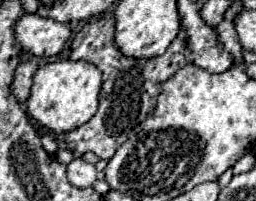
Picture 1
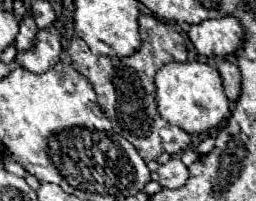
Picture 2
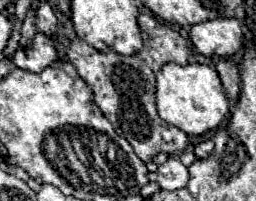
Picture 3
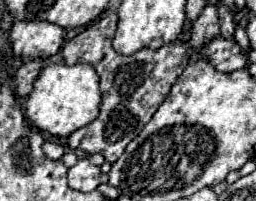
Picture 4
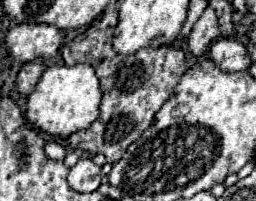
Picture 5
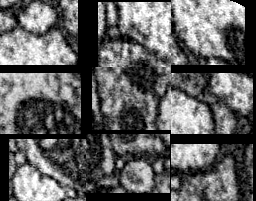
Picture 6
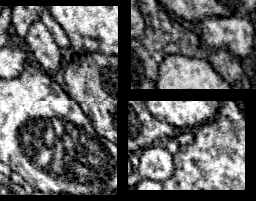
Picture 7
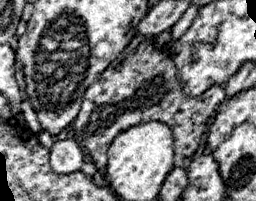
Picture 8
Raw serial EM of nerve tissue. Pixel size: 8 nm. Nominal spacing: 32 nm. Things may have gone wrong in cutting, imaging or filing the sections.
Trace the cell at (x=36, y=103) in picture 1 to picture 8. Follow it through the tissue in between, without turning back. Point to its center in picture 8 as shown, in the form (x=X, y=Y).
(x=141, y=158)

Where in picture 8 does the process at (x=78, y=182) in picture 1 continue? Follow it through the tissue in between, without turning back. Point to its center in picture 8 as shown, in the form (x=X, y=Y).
(x=65, y=156)

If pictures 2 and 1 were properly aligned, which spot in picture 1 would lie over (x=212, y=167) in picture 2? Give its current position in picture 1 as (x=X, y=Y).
(x=43, y=167)

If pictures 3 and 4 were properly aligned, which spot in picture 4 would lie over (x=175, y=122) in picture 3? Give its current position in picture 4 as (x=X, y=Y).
(x=80, y=122)

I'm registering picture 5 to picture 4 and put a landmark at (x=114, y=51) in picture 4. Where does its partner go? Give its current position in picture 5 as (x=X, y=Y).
(x=114, y=51)

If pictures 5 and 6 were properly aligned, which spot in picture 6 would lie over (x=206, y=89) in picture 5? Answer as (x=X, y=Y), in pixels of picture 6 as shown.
(x=51, y=58)

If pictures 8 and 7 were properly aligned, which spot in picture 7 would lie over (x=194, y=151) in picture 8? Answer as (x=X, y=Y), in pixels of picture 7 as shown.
(x=197, y=37)

